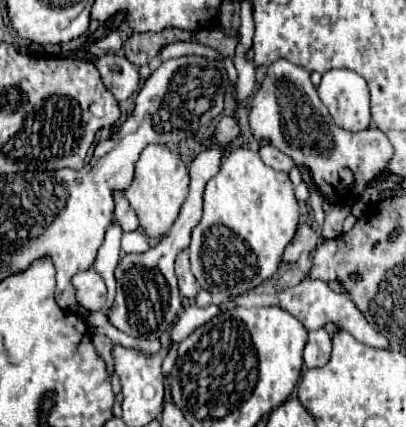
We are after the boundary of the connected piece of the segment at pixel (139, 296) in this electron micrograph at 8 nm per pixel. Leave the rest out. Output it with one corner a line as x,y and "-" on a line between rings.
206,149
192,161
190,193
180,209
178,219
168,231
168,237
164,237
156,247
152,247
150,251
142,255
124,255
120,265
116,267
118,289
116,289
116,301
108,319
114,327
124,331
126,335
152,341
152,339
158,339
174,323
182,307
182,299
180,299
180,291
178,291
176,275
174,275
174,259
178,251
188,247
190,233
198,225
198,219
202,217
202,191
208,179
216,175
220,167
220,157
222,157
222,149

